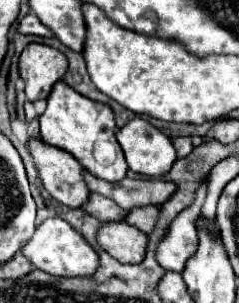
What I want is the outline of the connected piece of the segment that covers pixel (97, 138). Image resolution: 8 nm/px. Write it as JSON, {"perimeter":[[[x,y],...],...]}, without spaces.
{"perimeter":[[[57,81],[47,97],[47,109],[39,117],[39,125],[41,139],[45,143],[71,153],[95,177],[103,177],[105,181],[121,181],[125,177],[127,163],[123,159],[123,149],[115,139],[115,115],[105,103],[87,99],[85,95],[79,95],[75,89],[67,87],[67,83]]]}

